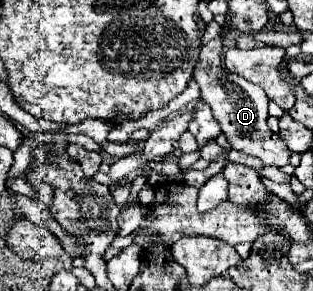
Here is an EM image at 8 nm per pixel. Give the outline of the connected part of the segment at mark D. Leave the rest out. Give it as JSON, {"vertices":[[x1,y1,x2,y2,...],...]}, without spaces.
{"vertices":[[221,34,215,40,201,44,199,60,193,70,193,78,201,86,201,100,211,106,211,112,213,112,215,120,221,124,223,134,227,136,233,150,253,154,253,156,261,158,267,166,281,168,281,166,289,164,291,152,287,152,287,144,283,144,283,140,277,134,273,134,267,126,267,106,269,106,267,94,263,92,263,88,247,82,245,78,231,74,231,72,227,74,219,62,221,48,223,48]]}

